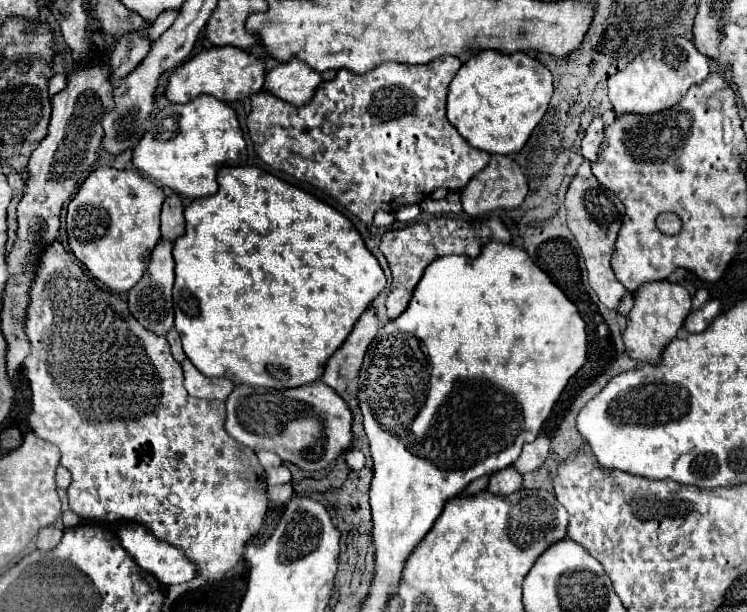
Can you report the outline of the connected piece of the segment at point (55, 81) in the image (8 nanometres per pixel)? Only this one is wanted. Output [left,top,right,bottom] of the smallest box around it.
[48,73,66,97]

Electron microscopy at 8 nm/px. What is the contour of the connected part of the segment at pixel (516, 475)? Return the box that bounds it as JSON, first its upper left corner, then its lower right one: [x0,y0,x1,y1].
[488,466,522,494]

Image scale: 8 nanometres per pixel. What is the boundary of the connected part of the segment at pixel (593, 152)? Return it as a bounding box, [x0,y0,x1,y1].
[582,116,604,162]

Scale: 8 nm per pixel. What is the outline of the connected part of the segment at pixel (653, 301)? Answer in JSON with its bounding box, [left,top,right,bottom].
[624,282,690,364]

